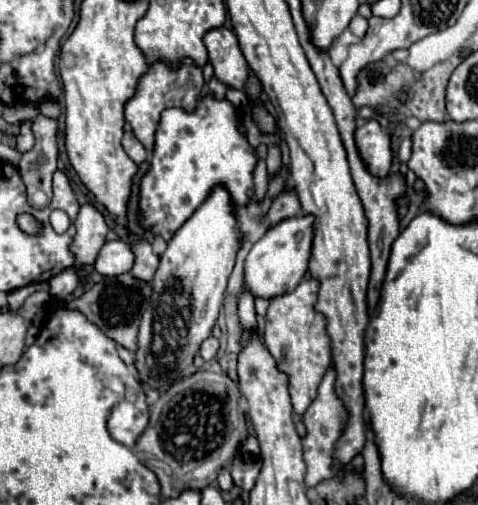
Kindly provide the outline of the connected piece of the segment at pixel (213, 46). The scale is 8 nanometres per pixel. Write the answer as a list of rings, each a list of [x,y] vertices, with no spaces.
[[[224,26],[210,30],[204,36],[204,46],[208,50],[210,64],[214,66],[216,80],[220,80],[226,88],[242,90],[248,78],[248,66],[240,52],[236,34]]]

